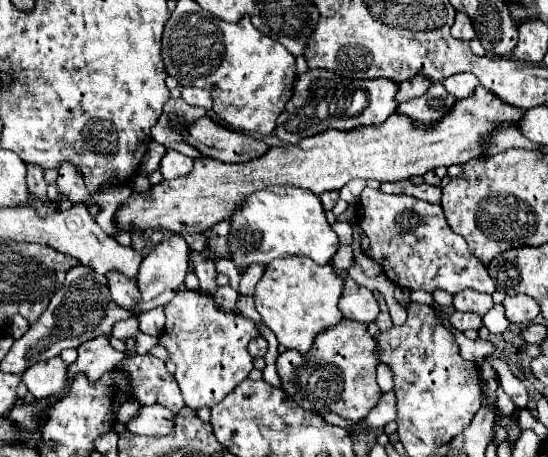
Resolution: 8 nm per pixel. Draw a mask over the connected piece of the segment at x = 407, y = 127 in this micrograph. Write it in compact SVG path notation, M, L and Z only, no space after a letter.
M477 87L475 93L467 99L459 99L455 107L449 111L447 117L441 119L441 123L435 125L431 131L421 131L415 129L415 125L397 113L393 113L385 123L373 125L373 127L357 127L351 131L337 131L329 129L325 133L305 137L297 145L279 145L271 147L265 155L247 161L247 163L221 163L211 157L201 157L193 161L193 169L185 177L177 177L173 181L161 181L153 185L145 193L133 193L125 203L121 203L115 211L113 223L119 231L135 231L139 229L141 233L151 231L151 229L165 229L171 233L205 233L211 225L219 221L227 221L231 213L237 209L237 205L249 195L259 189L271 187L271 185L293 185L301 189L309 189L315 195L321 195L325 191L341 189L345 183L351 179L377 179L377 181L401 181L401 179L411 179L415 175L425 175L427 171L433 171L437 167L449 167L455 163L467 163L469 159L481 157L483 145L477 141L479 137L485 137L485 133L491 133L501 121L515 121L519 123L519 117L523 117L523 111L503 103L497 95L489 93L483 87Z

